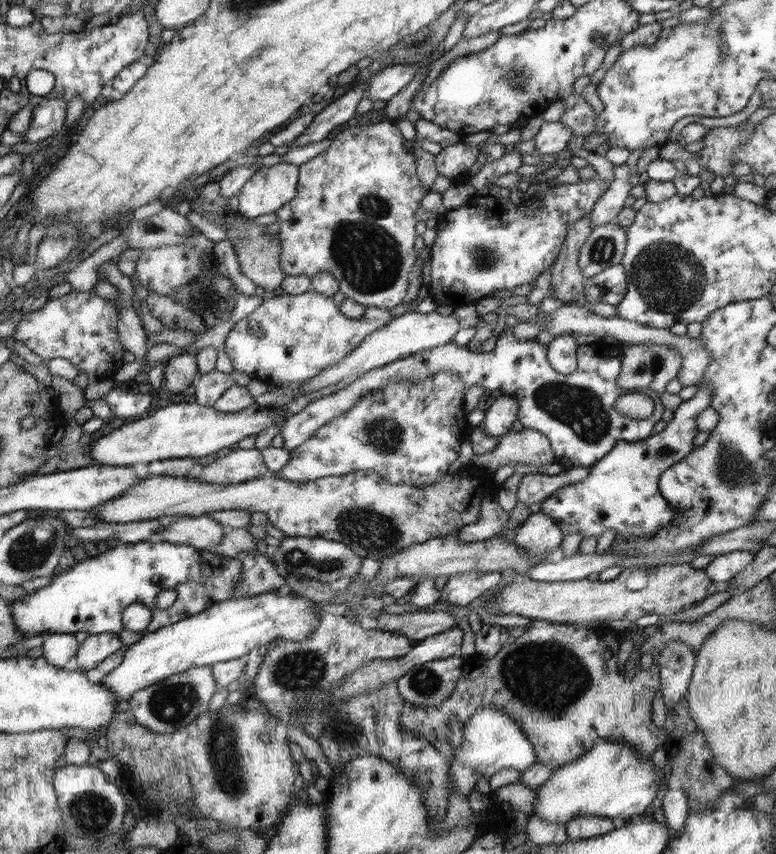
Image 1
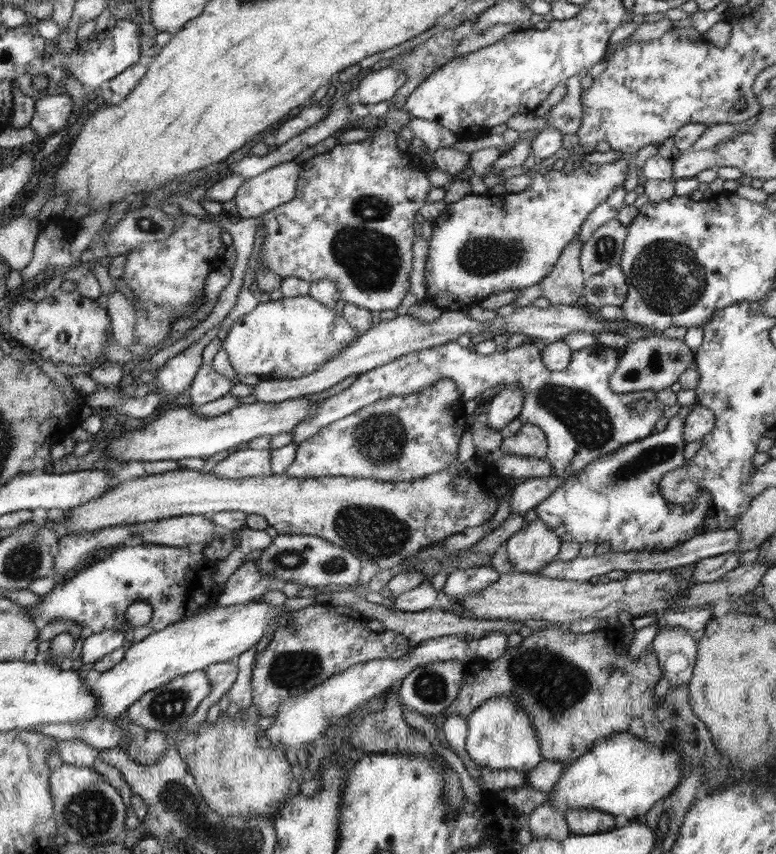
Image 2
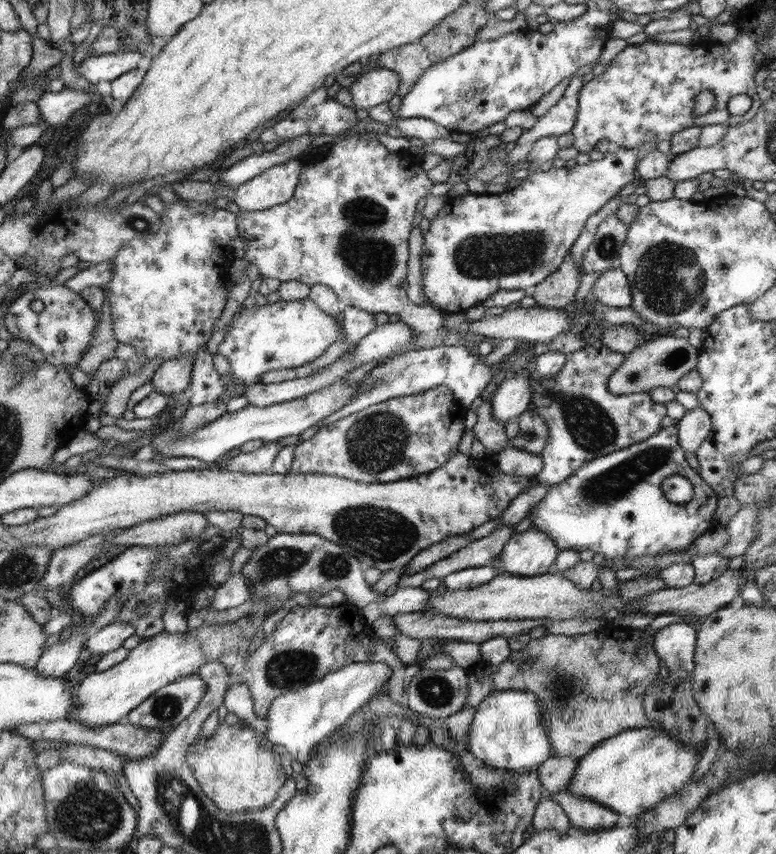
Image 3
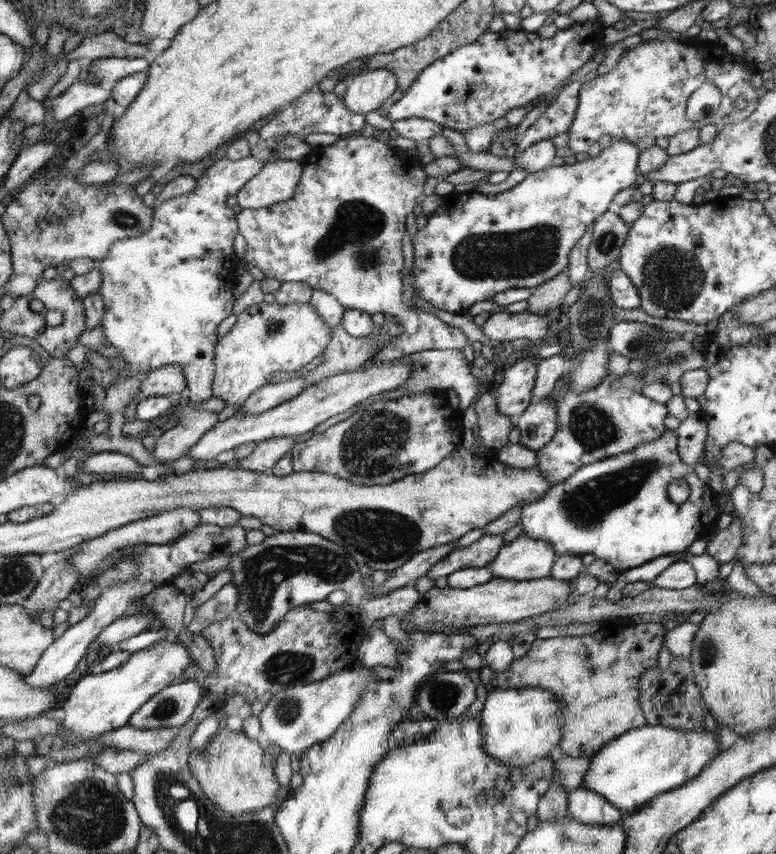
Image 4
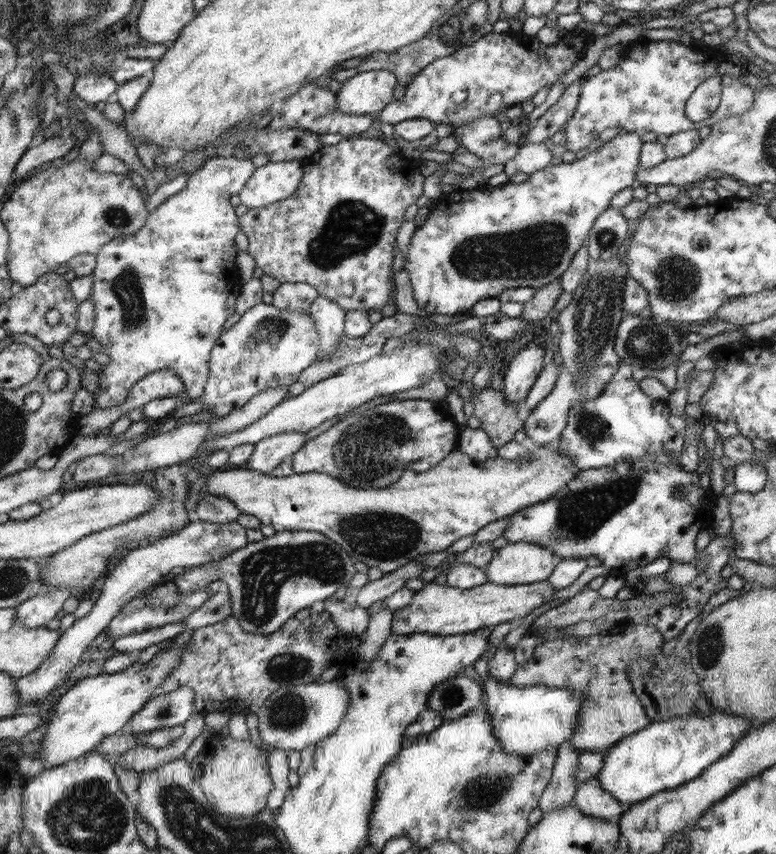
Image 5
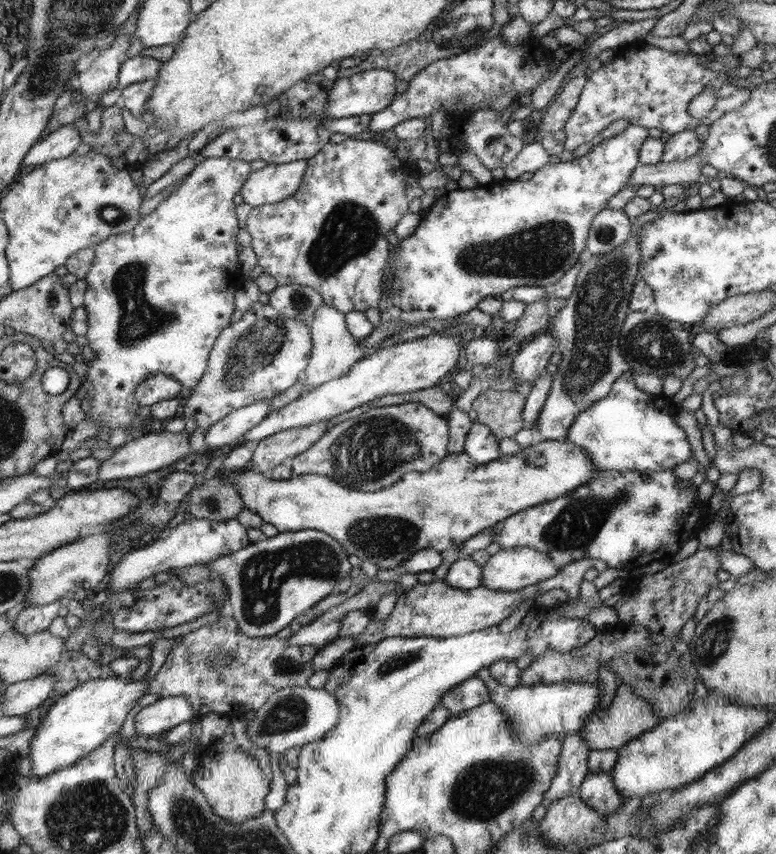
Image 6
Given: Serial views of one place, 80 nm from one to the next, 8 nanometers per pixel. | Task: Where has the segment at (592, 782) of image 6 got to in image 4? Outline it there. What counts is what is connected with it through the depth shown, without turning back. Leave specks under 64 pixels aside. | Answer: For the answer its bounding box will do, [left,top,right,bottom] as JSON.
[567,788,622,824]

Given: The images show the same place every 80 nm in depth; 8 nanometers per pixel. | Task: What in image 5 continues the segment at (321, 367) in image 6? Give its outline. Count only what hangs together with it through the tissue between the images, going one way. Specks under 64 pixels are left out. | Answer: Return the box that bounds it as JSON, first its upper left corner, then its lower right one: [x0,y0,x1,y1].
[308,295,347,360]

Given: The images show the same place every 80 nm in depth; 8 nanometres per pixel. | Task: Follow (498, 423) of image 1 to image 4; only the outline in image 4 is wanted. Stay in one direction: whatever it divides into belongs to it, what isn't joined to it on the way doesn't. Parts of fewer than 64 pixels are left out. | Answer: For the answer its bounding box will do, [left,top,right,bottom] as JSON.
[496,353,538,419]

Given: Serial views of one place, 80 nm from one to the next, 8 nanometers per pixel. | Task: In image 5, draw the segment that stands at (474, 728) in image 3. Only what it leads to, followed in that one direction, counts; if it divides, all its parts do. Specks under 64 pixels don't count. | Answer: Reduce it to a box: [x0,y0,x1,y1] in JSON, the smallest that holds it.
[471,621,583,756]

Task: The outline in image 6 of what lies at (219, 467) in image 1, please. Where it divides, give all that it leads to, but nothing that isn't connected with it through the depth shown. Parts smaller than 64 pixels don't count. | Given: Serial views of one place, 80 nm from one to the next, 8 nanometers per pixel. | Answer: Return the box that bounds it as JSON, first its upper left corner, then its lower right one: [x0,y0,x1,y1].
[247,421,328,478]

